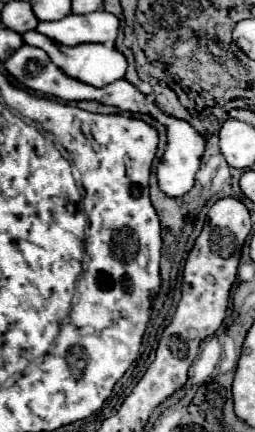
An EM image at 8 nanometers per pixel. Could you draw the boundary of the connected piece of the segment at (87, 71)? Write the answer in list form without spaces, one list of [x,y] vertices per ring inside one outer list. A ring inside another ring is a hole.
[[[37,30],[25,32],[23,38],[25,38],[25,44],[45,50],[49,54],[49,58],[53,58],[53,62],[57,66],[61,66],[61,70],[65,70],[65,74],[73,74],[73,78],[81,78],[81,82],[89,82],[91,86],[97,86],[97,88],[123,78],[127,72],[127,60],[123,56],[123,52],[119,52],[115,46],[105,46],[105,44],[65,46],[65,44],[59,44],[59,42],[47,38],[45,34],[41,34]]]

